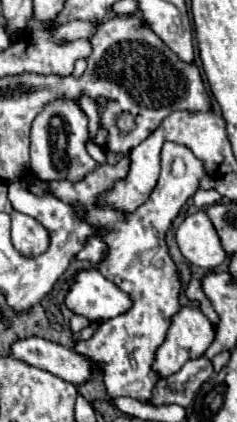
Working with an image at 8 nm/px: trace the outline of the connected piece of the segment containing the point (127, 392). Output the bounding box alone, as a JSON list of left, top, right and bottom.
[20,142,206,402]

